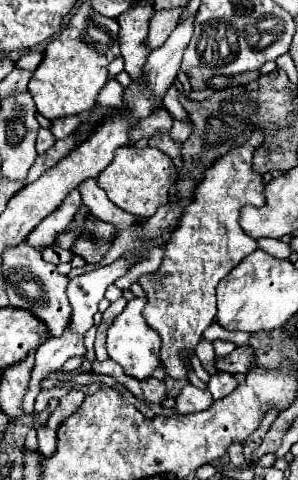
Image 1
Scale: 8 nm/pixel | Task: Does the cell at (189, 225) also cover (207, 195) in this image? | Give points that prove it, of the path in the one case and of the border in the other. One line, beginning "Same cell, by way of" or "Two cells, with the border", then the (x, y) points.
Same cell, by way of (196, 209)

